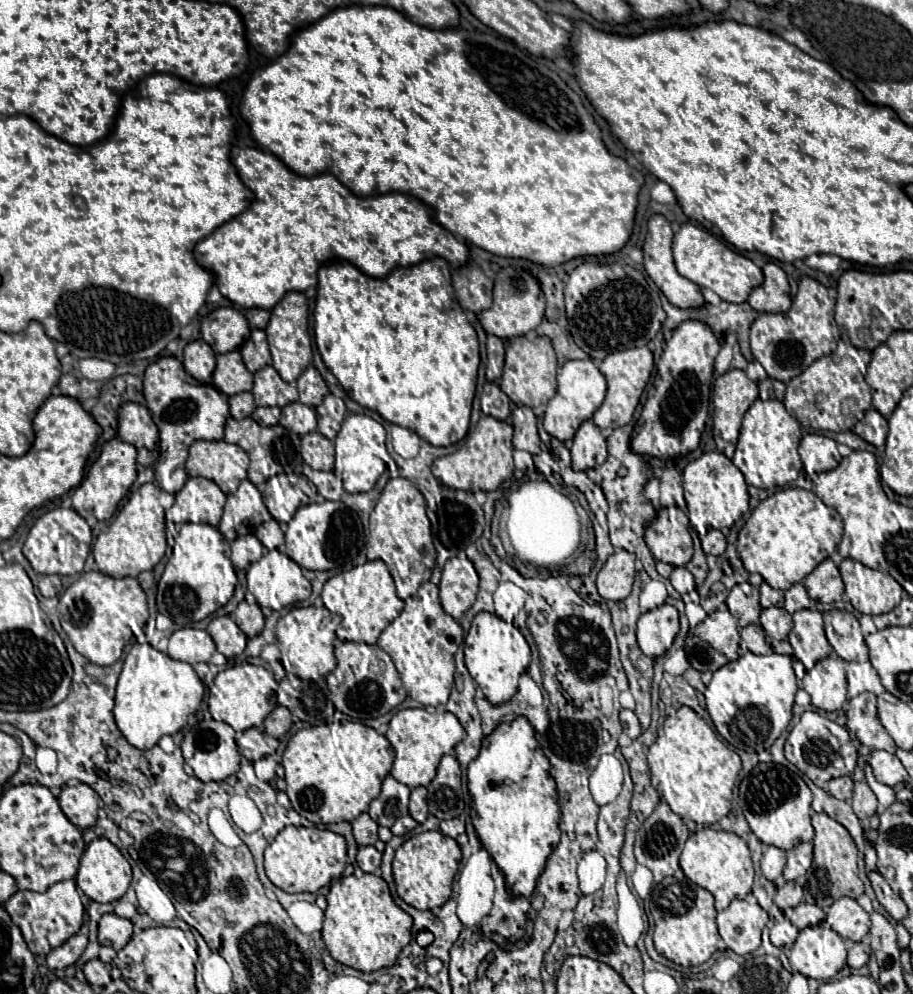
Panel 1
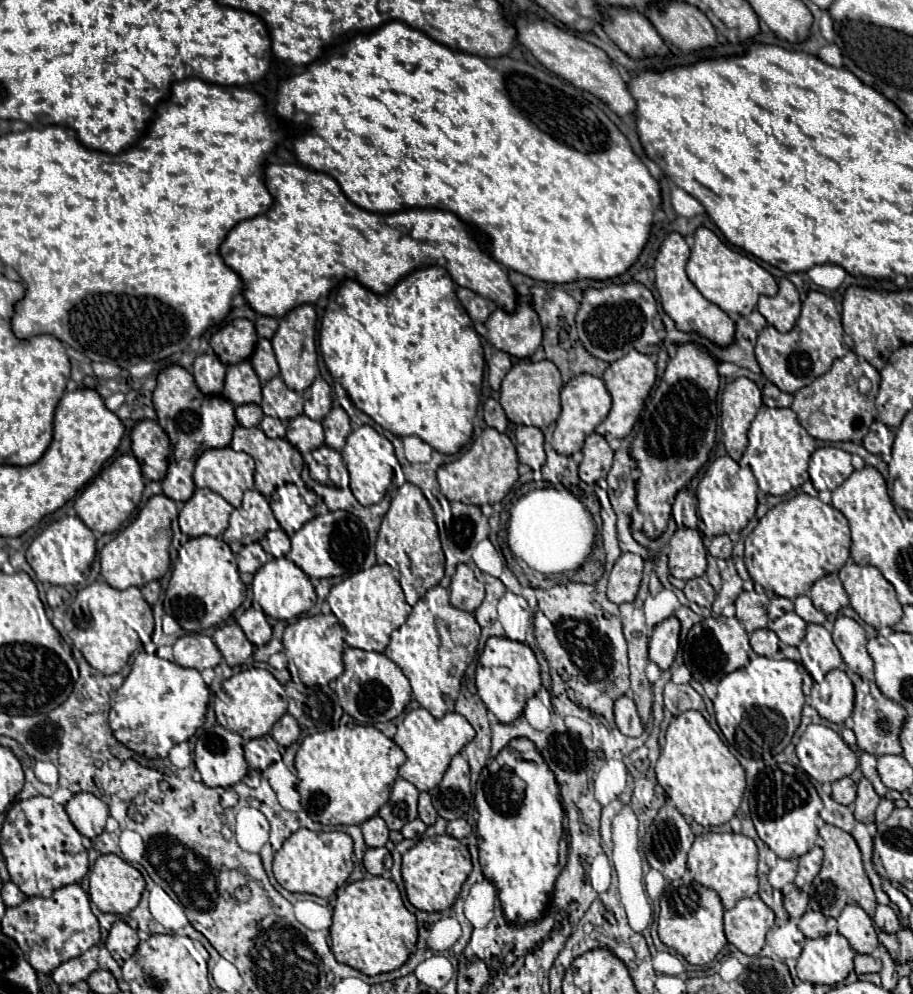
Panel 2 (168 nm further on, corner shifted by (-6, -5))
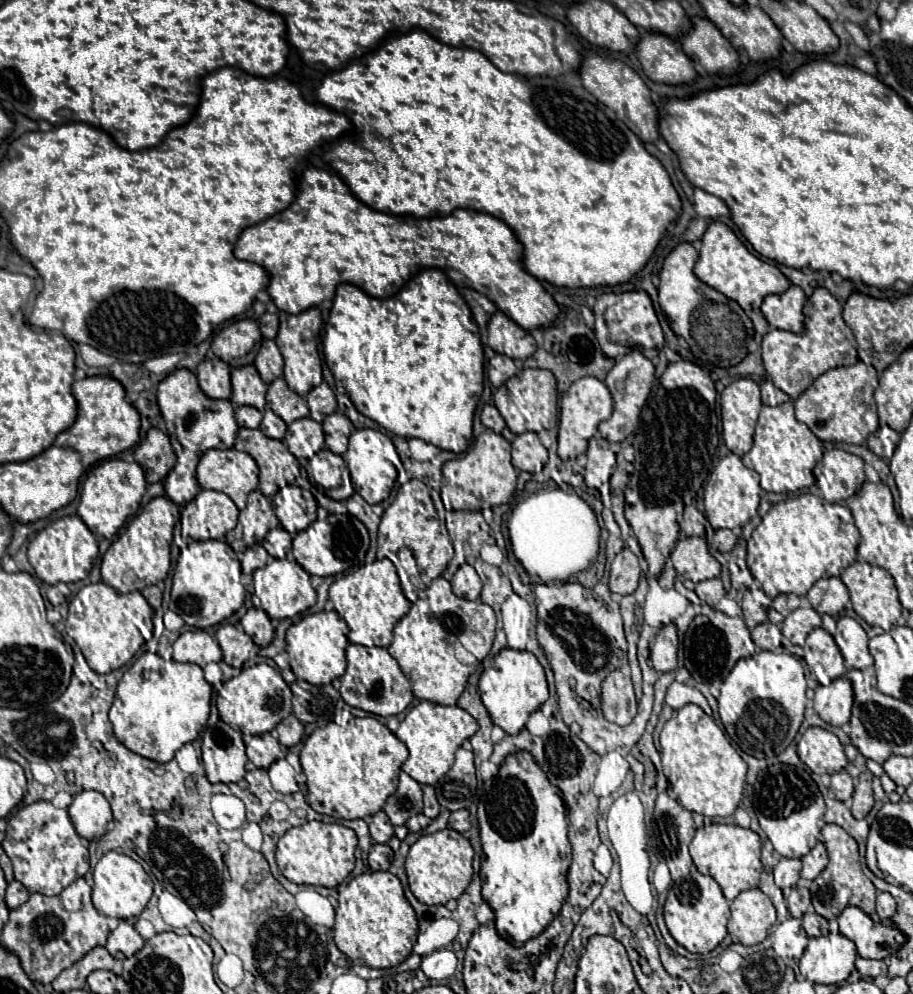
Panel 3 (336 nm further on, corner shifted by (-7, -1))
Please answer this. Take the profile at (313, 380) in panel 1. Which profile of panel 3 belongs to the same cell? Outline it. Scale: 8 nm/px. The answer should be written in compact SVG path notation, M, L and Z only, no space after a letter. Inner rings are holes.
M322 381L318 387L314 387L308 395L308 407L310 407L310 417L318 423L322 423L322 419L330 413L334 413L336 409L336 397L334 391L330 389L330 385L326 381Z

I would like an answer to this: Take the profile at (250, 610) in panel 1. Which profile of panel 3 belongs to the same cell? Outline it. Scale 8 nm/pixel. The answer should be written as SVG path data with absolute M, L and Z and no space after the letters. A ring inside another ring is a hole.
M248 609L246 615L240 619L244 631L252 637L252 641L260 647L266 647L274 639L274 627L270 623L270 617L262 609Z

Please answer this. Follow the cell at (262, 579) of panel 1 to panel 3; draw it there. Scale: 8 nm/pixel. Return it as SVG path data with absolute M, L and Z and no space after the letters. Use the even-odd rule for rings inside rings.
M270 559L262 569L254 571L254 593L258 595L262 609L272 619L296 617L316 603L316 591L310 585L310 575L296 563L288 559Z

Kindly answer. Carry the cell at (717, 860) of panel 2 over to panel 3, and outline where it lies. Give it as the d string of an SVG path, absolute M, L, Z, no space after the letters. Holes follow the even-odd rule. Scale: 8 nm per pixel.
M752 807L738 808L734 816L735 825L712 823L696 829L696 835L690 843L690 855L694 859L694 865L702 875L710 875L716 879L716 883L722 887L722 893L728 901L736 899L736 895L740 895L742 891L758 887L762 873L760 855L763 842L759 833L750 827L754 819L760 827L756 813Z

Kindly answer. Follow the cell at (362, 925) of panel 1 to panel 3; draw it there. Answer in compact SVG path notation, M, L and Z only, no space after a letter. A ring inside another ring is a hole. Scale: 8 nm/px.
M368 871L340 887L334 943L352 961L364 961L376 969L398 965L412 953L416 935L418 921L414 909L404 897L400 879L390 871Z

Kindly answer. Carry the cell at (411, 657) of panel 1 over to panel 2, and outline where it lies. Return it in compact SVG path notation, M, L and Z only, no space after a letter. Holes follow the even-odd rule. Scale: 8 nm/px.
M435 585L433 589L429 589L413 607L411 615L407 617L405 625L401 625L399 629L395 629L391 633L391 643L385 649L385 655L399 665L399 669L405 673L405 677L411 683L413 689L413 699L419 701L421 707L425 707L431 715L435 717L443 717L447 711L453 711L453 705L459 697L459 689L461 689L461 679L465 669L469 667L469 663L475 659L477 653L477 645L479 645L479 637L481 637L481 627L475 619L473 613L469 611L461 611L457 607L453 607L449 603L449 591L441 585Z

